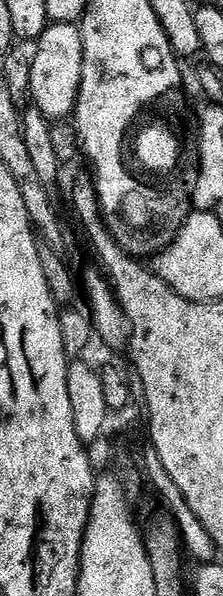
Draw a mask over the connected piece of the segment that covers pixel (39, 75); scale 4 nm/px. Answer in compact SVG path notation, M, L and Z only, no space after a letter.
M52 23L45 29L39 41L35 42L36 54L31 54L32 70L30 71L29 94L31 104L52 123L63 122L76 112L76 100L82 79L82 35L79 24Z

